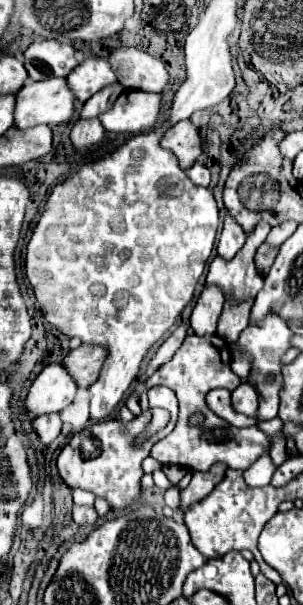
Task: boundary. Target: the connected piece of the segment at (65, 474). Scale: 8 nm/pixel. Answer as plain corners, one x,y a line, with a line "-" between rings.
152,387
148,390
148,400
150,408
162,407
172,415
168,427
136,447
134,439
150,423
150,409
146,409
128,423
122,423
120,419
108,419
108,421
94,423
92,427
86,427
74,433
72,439
62,447
58,455
58,471
68,487
72,489
80,487
80,489
92,491
94,495
104,497
112,509
124,509
140,499
140,477
144,475
142,461
144,457
150,455
152,445
172,432
176,425
176,417
178,417
178,399
168,387

